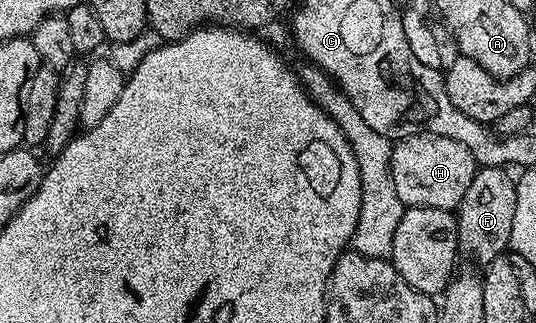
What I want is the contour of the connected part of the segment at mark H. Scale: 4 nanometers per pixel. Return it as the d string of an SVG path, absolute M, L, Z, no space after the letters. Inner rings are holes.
M410 135L397 140L390 149L390 172L392 185L396 185L398 199L406 207L431 207L453 212L460 205L472 177L476 164L472 153L460 141L439 135Z

